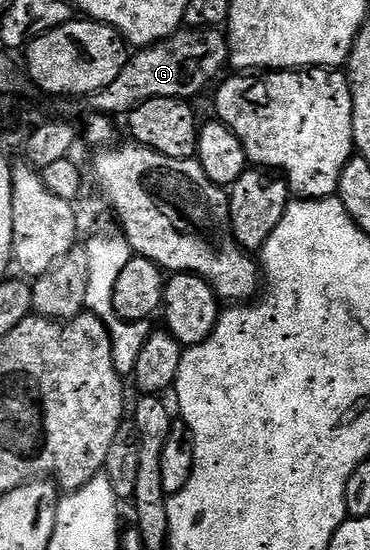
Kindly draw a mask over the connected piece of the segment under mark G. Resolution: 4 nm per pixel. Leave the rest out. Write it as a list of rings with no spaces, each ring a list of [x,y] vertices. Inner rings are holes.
[[[219,28],[179,29],[151,47],[135,50],[127,58],[124,69],[120,69],[120,77],[116,77],[108,89],[100,89],[89,96],[89,110],[111,117],[126,117],[132,109],[156,97],[194,101],[210,82],[213,84],[223,74],[222,70],[227,70],[229,62],[230,43]]]

